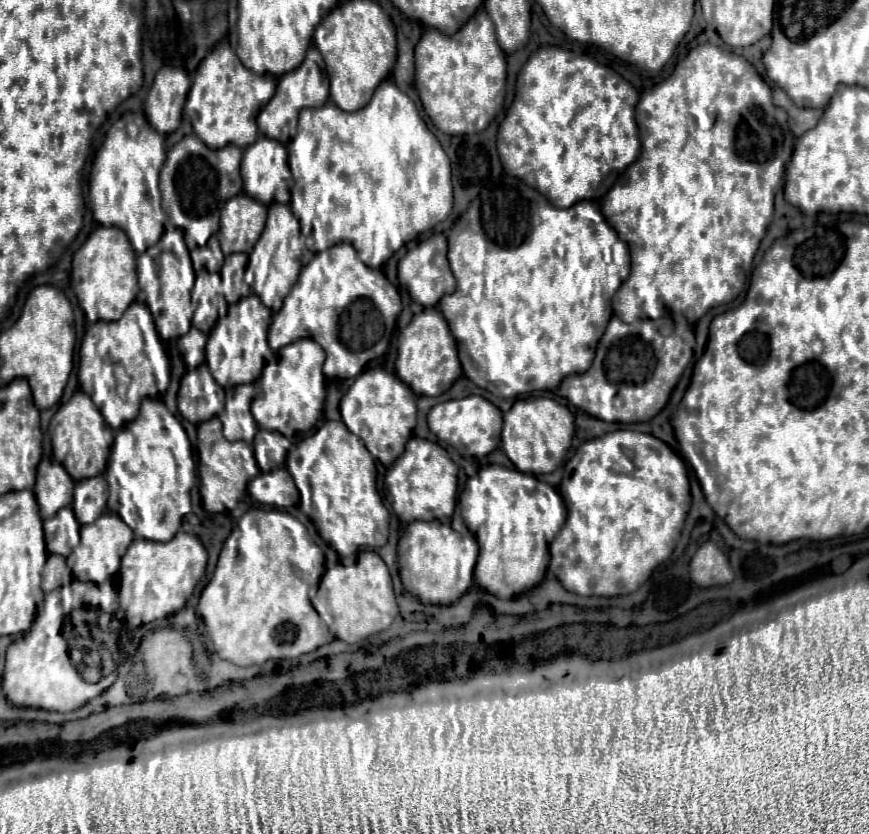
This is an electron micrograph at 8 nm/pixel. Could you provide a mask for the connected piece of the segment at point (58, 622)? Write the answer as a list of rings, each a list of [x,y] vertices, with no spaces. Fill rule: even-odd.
[[[73,580],[68,586],[46,593],[30,633],[26,633],[22,639],[16,639],[8,647],[6,669],[2,676],[2,692],[12,705],[68,713],[68,711],[74,711],[74,709],[86,705],[90,699],[98,697],[104,689],[108,689],[114,683],[116,673],[110,673],[108,677],[102,677],[98,681],[98,685],[88,685],[78,675],[74,665],[70,663],[68,644],[61,633],[63,619],[79,606],[86,606],[83,605],[86,603],[80,603],[78,599],[82,599],[82,601],[96,600],[92,589],[84,589],[84,587],[76,589],[76,583],[80,585],[84,582]]]

